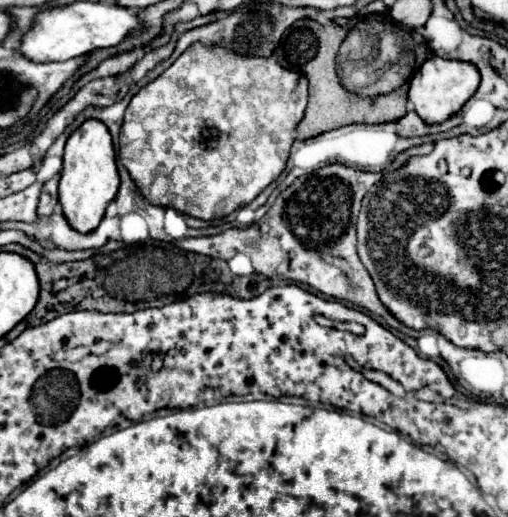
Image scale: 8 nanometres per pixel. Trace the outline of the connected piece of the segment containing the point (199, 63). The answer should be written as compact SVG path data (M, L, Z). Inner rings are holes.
M193 44L191 48L187 48L177 58L177 62L171 68L167 68L151 84L143 86L133 96L133 100L129 102L127 112L125 112L125 122L123 122L121 134L119 134L119 160L127 168L129 176L133 178L139 192L145 196L145 200L149 204L163 206L163 208L173 208L181 214L187 214L187 216L193 216L193 218L199 218L199 220L205 220L205 222L213 222L213 220L229 216L233 210L245 206L245 204L249 204L271 182L275 182L279 178L279 174L285 170L287 156L289 156L291 144L295 140L295 128L303 118L305 106L307 106L307 80L305 80L303 74L285 70L273 58L249 58L249 56L233 54L231 50L221 50L217 46L207 48L207 46L201 46L201 44Z

